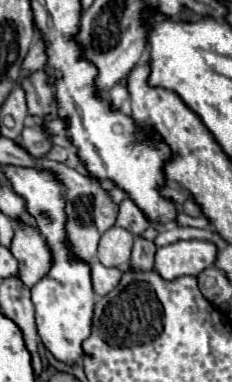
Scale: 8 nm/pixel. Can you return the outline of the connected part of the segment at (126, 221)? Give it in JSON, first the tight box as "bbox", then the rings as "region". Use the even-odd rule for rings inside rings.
{"bbox":[115,199,151,235],"region":[[[123,199],[119,205],[119,217],[115,225],[127,229],[133,235],[141,235],[151,225],[151,221],[145,217],[145,213],[141,213],[141,209],[137,209],[135,201]]]}

